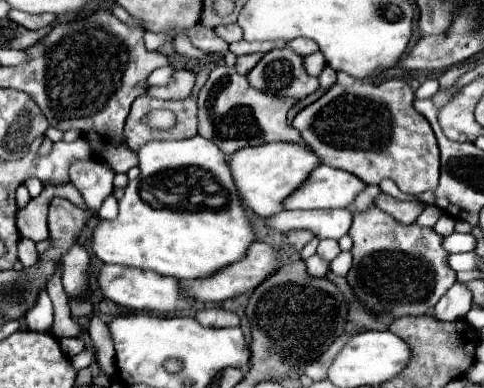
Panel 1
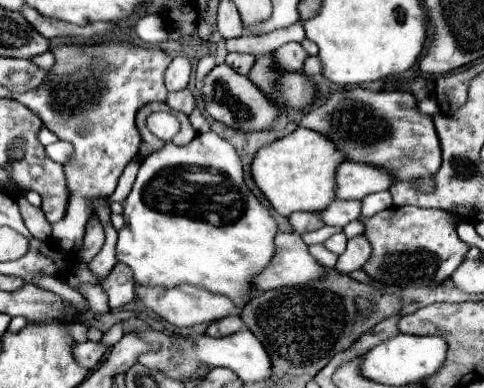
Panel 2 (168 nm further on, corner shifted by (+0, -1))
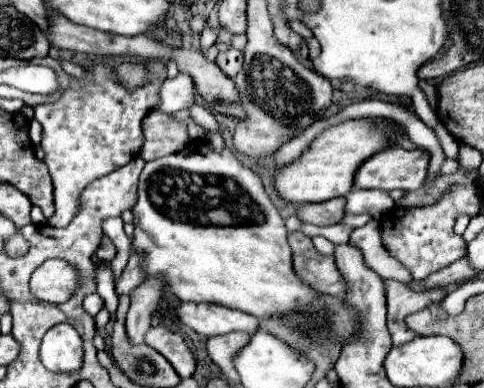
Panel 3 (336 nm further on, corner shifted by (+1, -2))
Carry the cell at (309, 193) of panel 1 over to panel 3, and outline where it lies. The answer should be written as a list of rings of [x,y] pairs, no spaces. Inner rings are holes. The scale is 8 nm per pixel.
[[[386,147],[368,157],[354,175],[356,189],[416,189],[426,181],[430,155],[416,149],[406,151],[402,147]]]

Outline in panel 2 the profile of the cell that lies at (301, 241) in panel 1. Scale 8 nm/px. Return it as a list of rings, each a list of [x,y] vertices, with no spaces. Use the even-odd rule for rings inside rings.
[[[295,212],[295,214],[289,216],[289,220],[291,220],[293,230],[295,230],[297,234],[307,232],[307,230],[317,230],[317,228],[325,226],[325,224],[321,222],[321,218],[317,218],[315,212]]]

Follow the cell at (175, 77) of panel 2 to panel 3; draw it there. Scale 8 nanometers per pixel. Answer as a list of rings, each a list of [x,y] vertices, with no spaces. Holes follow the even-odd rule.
[[[178,73],[172,79],[166,79],[162,89],[160,89],[160,111],[168,111],[168,113],[176,113],[180,109],[186,109],[188,103],[194,103],[194,83],[192,77],[188,77],[188,73]]]

